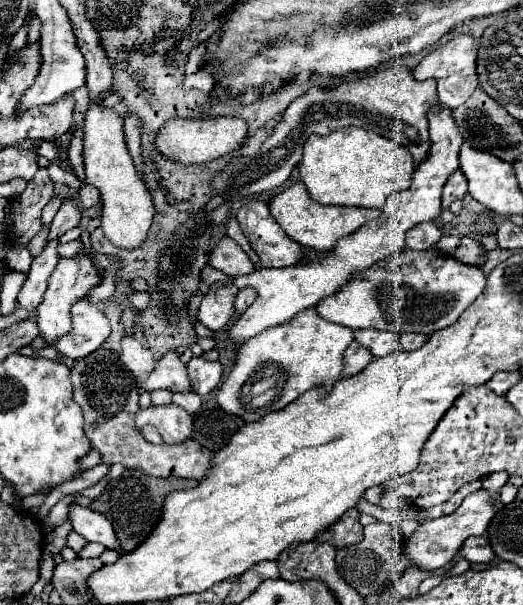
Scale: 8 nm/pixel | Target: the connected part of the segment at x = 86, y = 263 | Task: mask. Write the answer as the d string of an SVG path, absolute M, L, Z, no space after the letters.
M74 257L74 259L60 259L58 267L52 273L52 279L48 283L48 289L44 293L42 303L36 309L36 323L40 329L40 337L46 341L46 345L54 345L60 337L68 335L72 329L72 321L70 321L70 307L74 301L78 301L80 297L86 297L90 293L90 287L98 285L102 279L98 277L94 265L92 265L92 257Z

